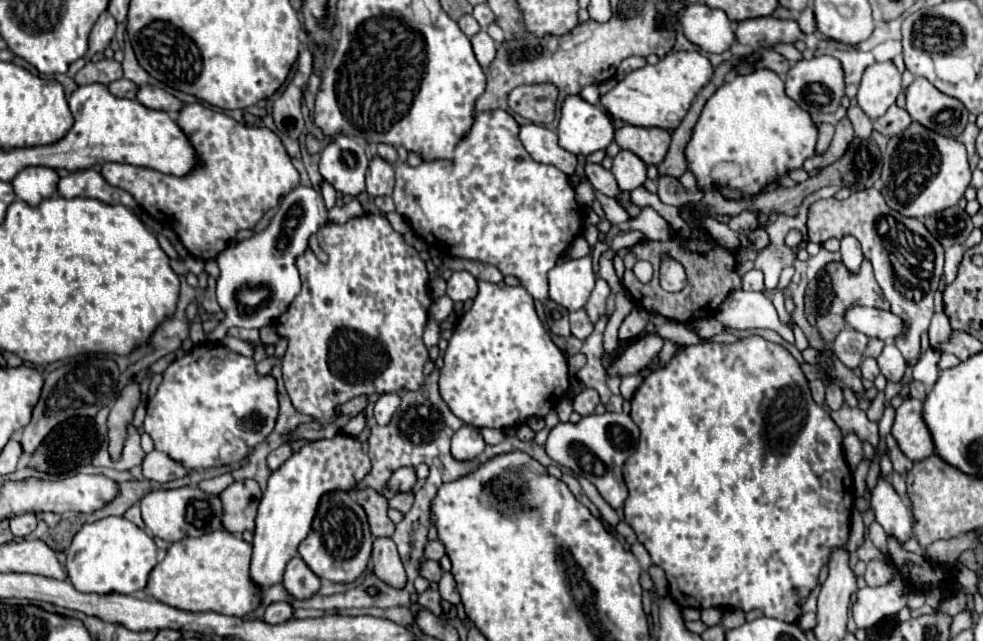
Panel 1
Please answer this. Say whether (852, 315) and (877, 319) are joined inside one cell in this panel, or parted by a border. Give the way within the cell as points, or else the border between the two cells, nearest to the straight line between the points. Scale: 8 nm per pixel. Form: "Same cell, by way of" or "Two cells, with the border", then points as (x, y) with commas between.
Same cell, by way of (865, 320)

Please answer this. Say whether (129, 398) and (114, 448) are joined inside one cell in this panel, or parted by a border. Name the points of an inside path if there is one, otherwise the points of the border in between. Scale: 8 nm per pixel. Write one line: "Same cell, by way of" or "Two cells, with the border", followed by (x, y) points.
Same cell, by way of (120, 423)

